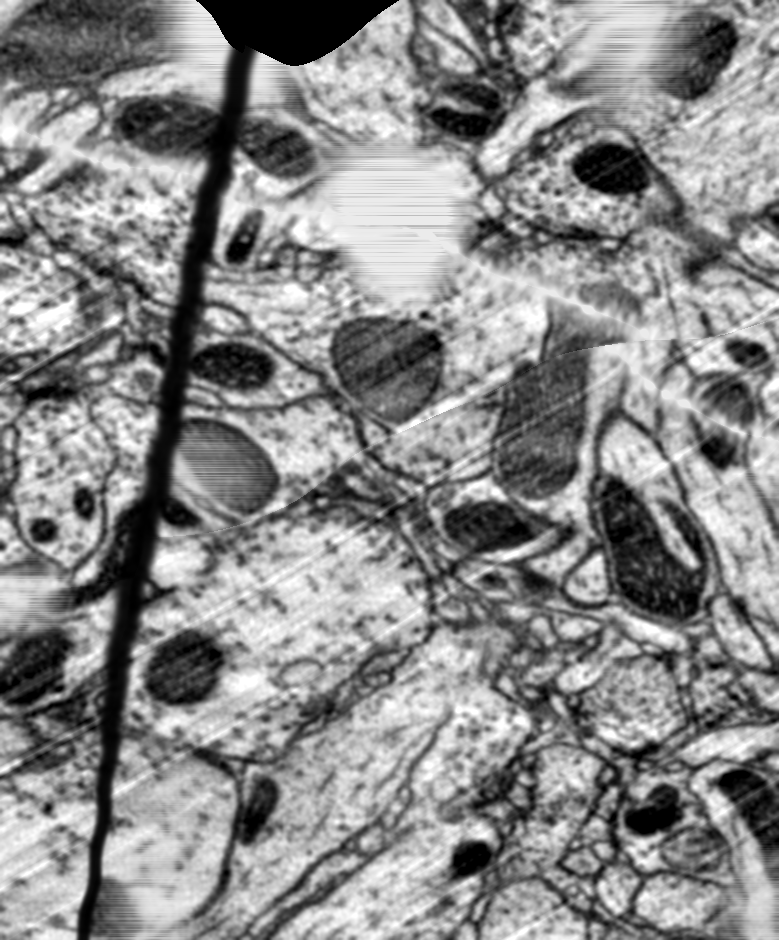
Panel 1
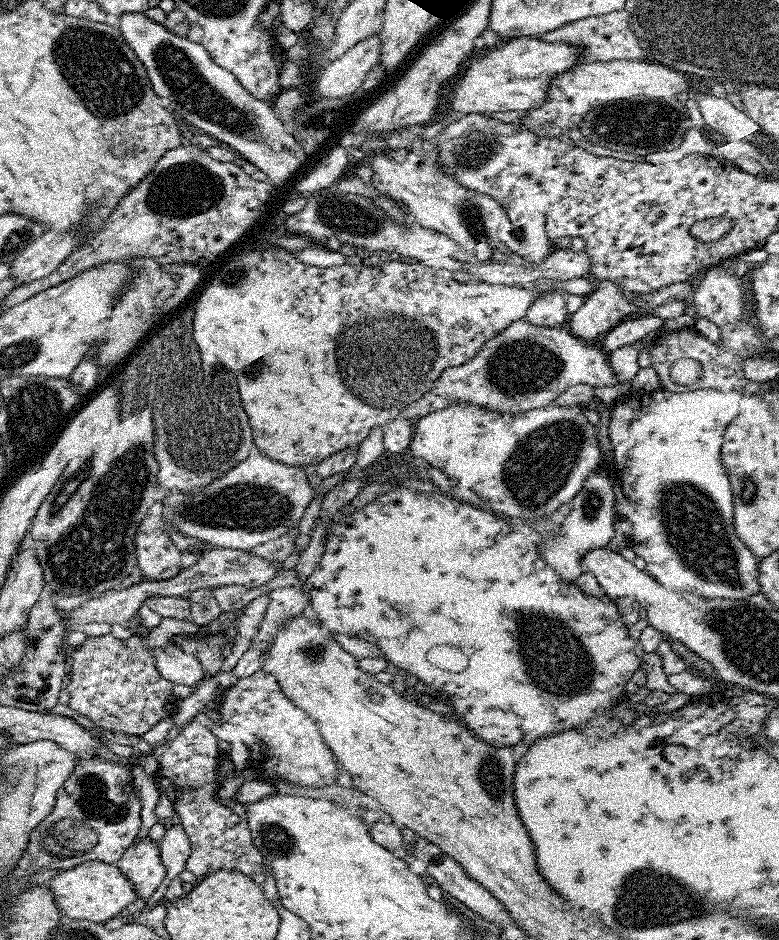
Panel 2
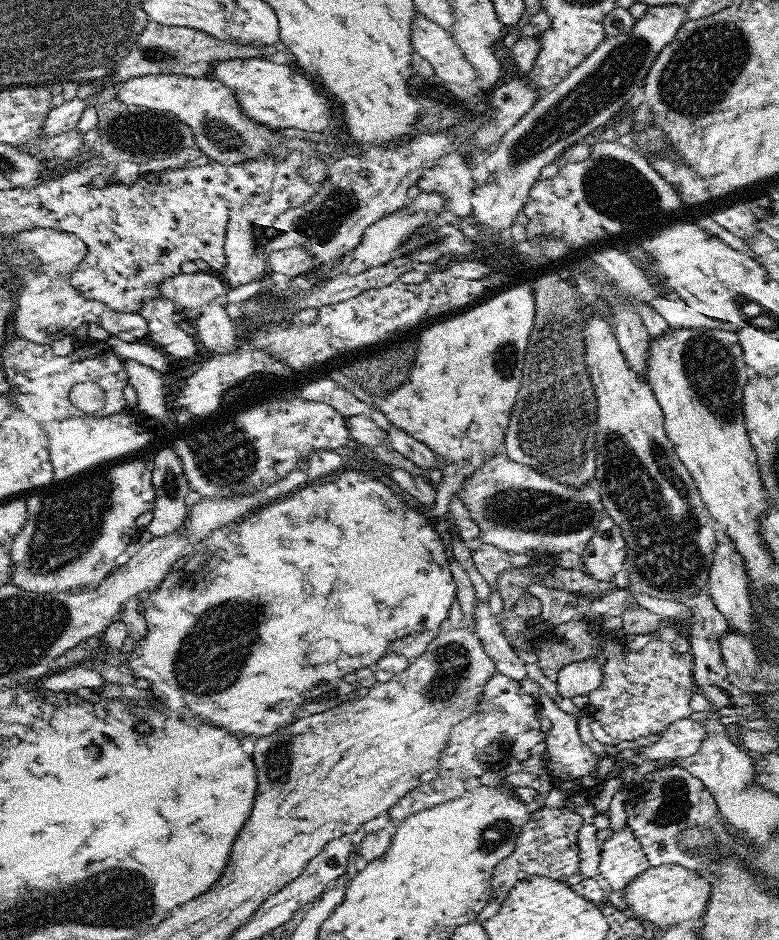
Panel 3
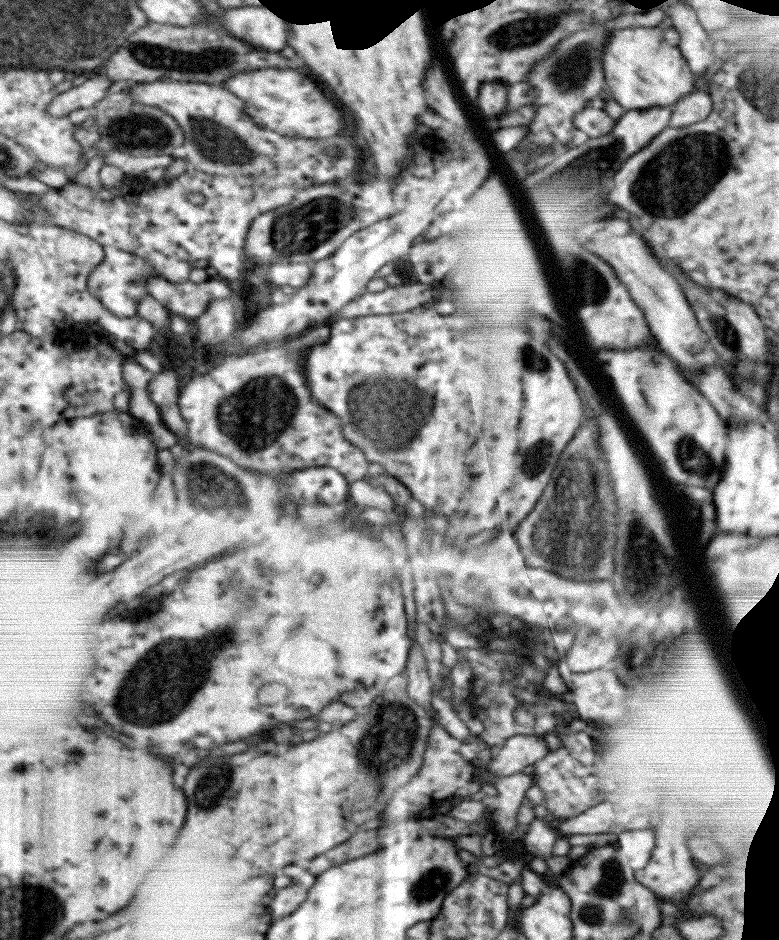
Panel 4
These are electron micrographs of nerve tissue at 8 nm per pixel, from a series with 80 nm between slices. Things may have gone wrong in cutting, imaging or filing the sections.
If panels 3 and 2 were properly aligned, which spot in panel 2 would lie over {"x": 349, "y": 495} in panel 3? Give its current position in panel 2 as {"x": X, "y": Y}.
{"x": 412, "y": 502}

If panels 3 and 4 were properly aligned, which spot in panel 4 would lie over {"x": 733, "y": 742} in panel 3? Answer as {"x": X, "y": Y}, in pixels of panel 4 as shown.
{"x": 691, "y": 857}

